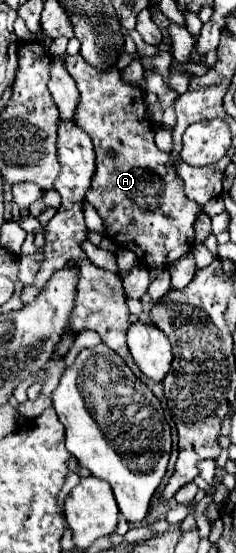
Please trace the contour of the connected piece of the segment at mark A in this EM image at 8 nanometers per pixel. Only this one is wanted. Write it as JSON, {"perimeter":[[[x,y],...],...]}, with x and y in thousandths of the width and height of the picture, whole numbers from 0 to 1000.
{"perimeter":[[[343,98],[275,101],[275,119],[309,137],[343,170],[335,192],[326,192],[326,224],[386,246],[403,260],[403,278],[411,278],[403,297],[445,300],[445,307],[428,307],[428,315],[403,318],[403,336],[386,333],[386,340],[360,351],[360,362],[436,394],[445,430],[470,430],[479,438],[496,438],[496,445],[555,452],[589,467],[597,481],[623,481],[623,485],[725,481],[742,470],[809,456],[818,427],[826,427],[818,405],[852,383],[852,373],[784,354],[775,329],[742,315],[725,278],[674,271],[648,253],[657,235],[614,192],[614,163],[521,148],[513,130],[479,119],[470,123],[386,119]]]}

